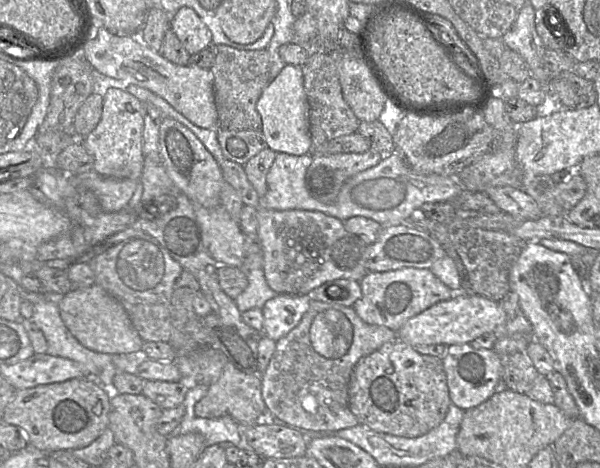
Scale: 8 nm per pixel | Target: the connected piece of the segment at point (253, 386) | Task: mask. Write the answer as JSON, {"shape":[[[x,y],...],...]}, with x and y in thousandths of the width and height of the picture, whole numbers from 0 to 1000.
{"shape":[[[378,774],[365,808],[348,821],[345,840],[323,872],[325,887],[337,893],[365,893],[383,889],[407,917],[428,906],[430,895],[442,889],[443,863],[437,848],[435,806],[410,799]]]}

